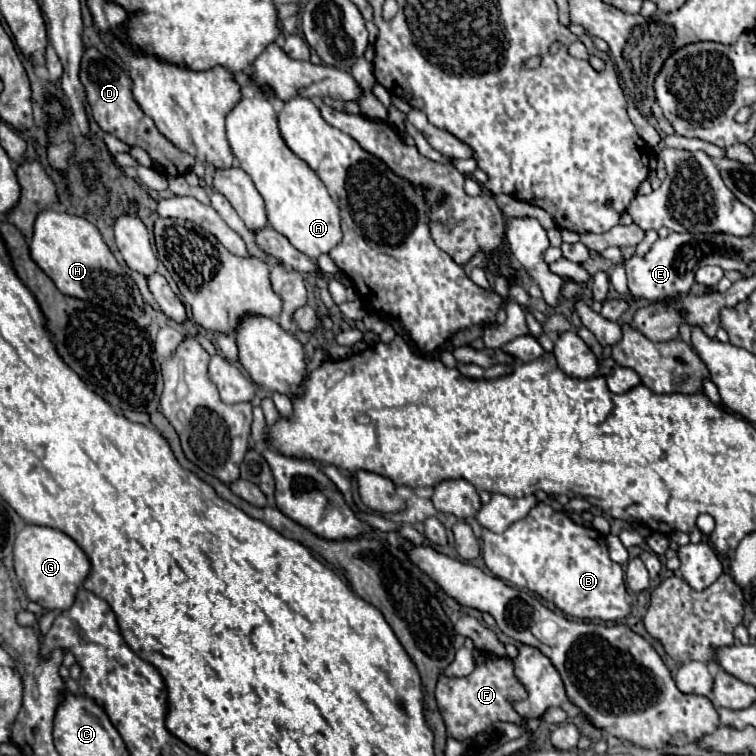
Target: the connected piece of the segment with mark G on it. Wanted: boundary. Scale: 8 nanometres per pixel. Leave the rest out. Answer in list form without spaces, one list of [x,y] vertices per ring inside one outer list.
[[[28,524],[14,542],[14,572],[24,586],[28,600],[38,602],[46,610],[68,610],[74,604],[74,594],[90,574],[90,560],[64,532]]]

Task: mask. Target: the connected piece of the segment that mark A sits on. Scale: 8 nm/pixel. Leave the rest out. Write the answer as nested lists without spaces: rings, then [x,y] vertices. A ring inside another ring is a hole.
[[[266,96],[242,98],[226,116],[226,136],[238,166],[252,178],[264,198],[268,224],[310,258],[330,252],[340,240],[340,210],[318,174],[298,158],[278,130],[278,114]]]

